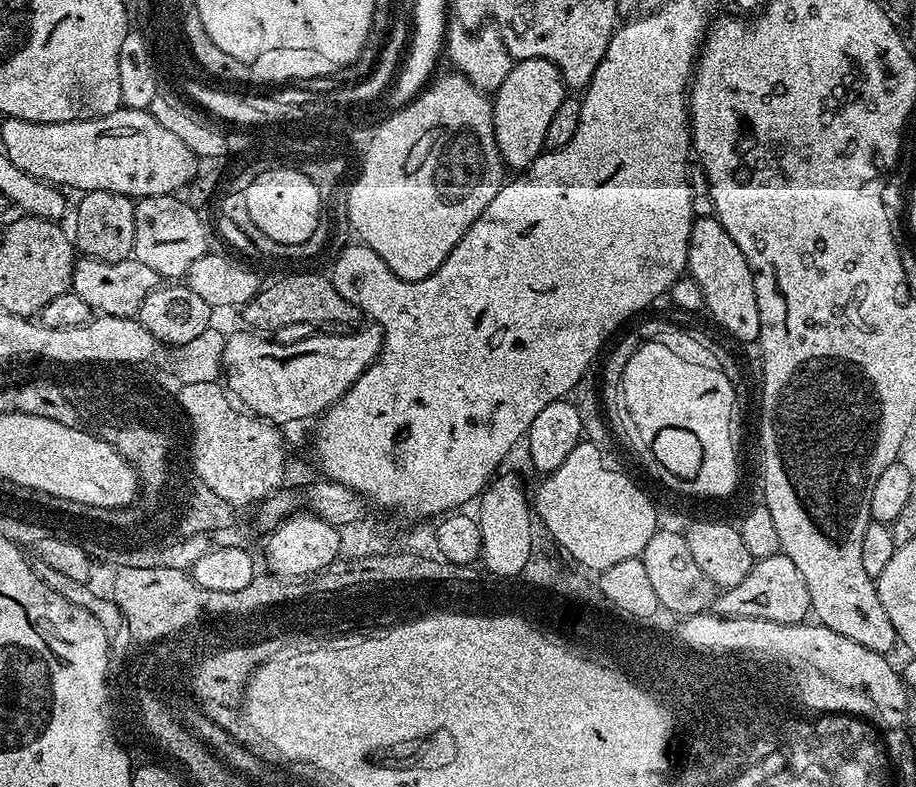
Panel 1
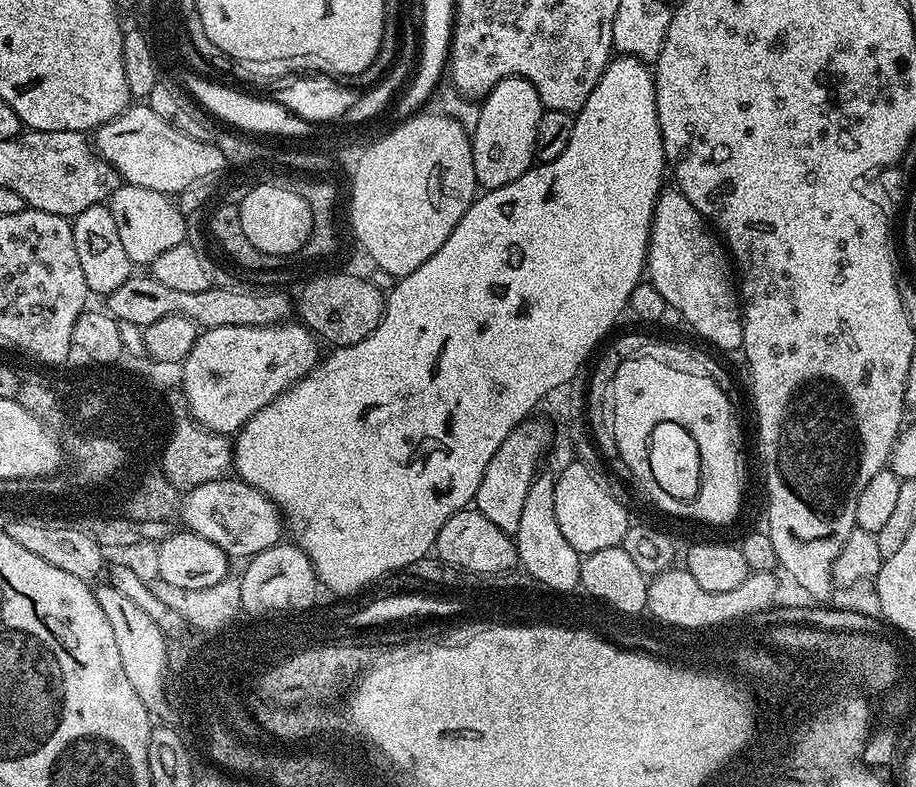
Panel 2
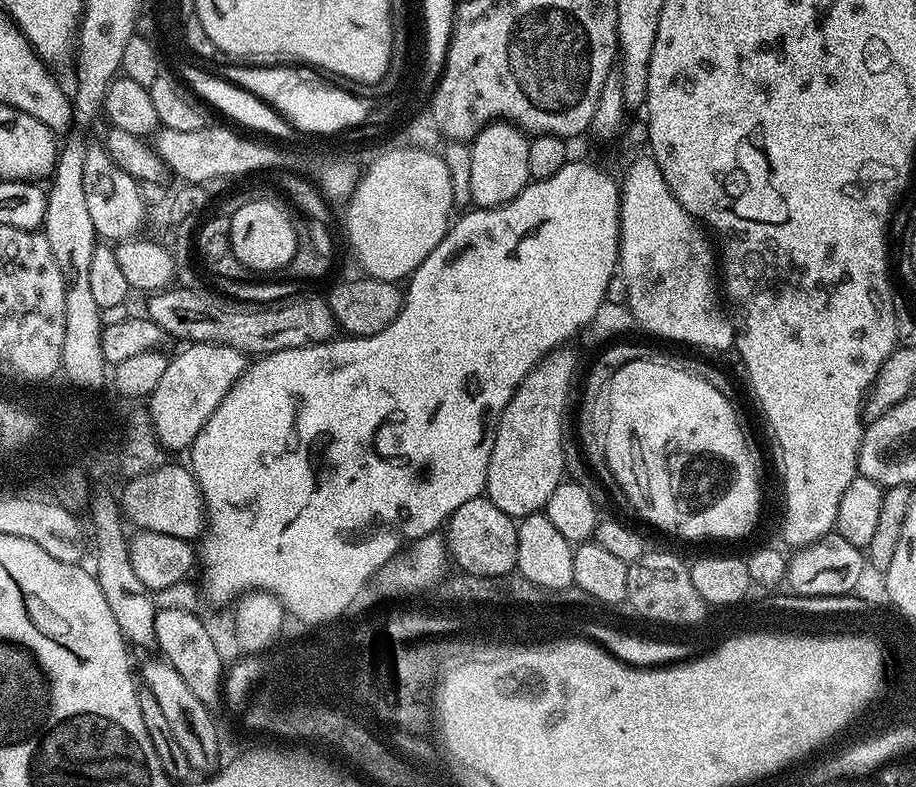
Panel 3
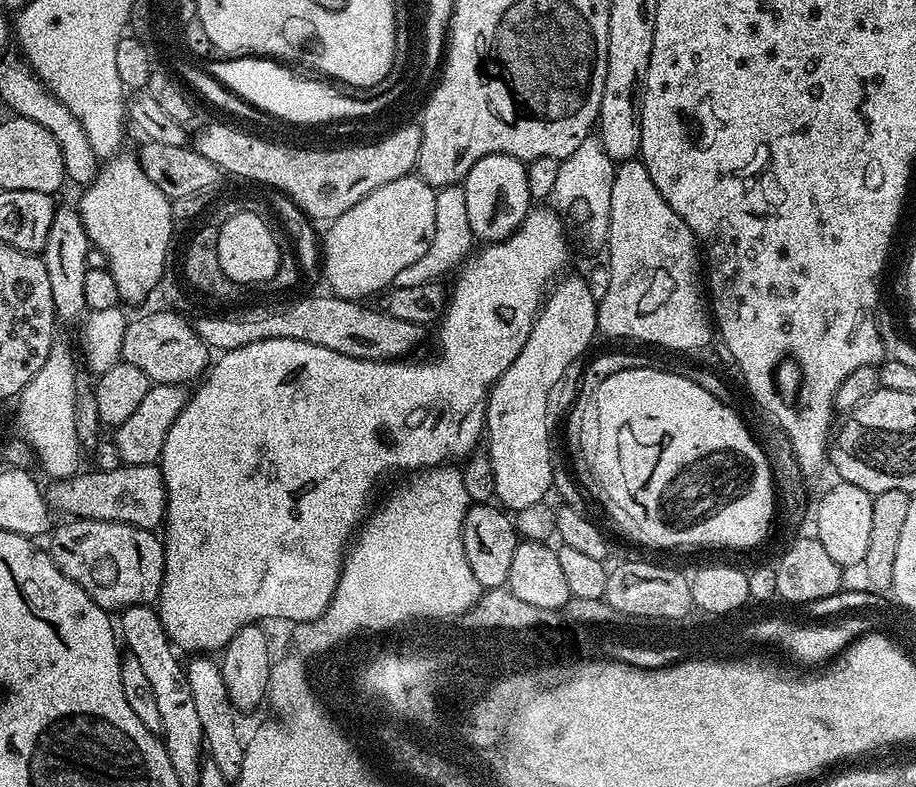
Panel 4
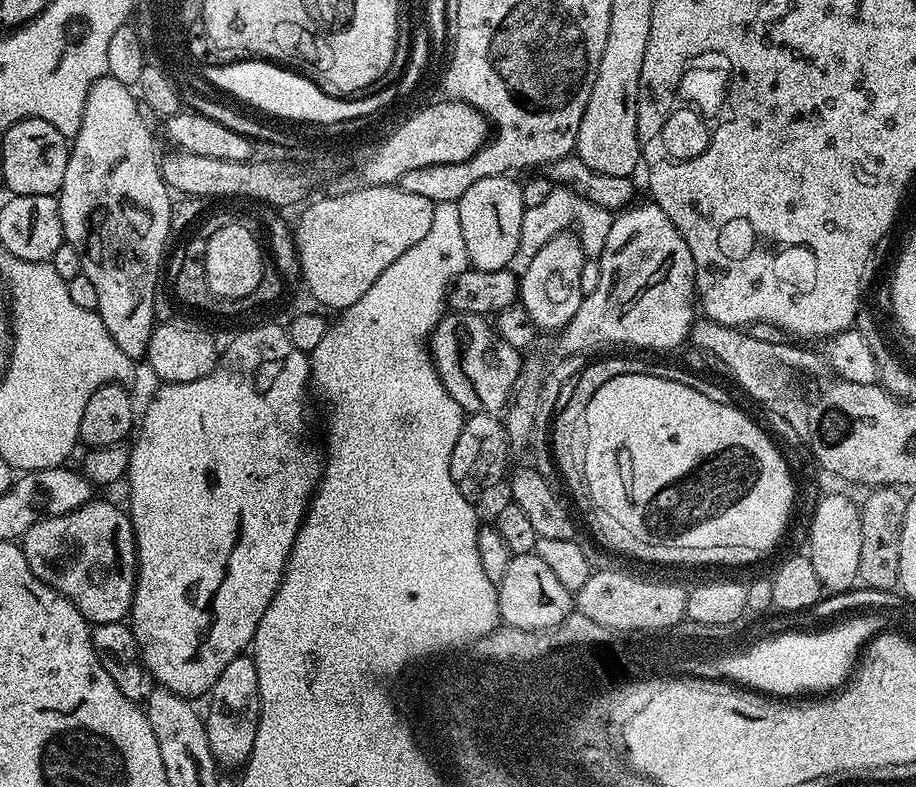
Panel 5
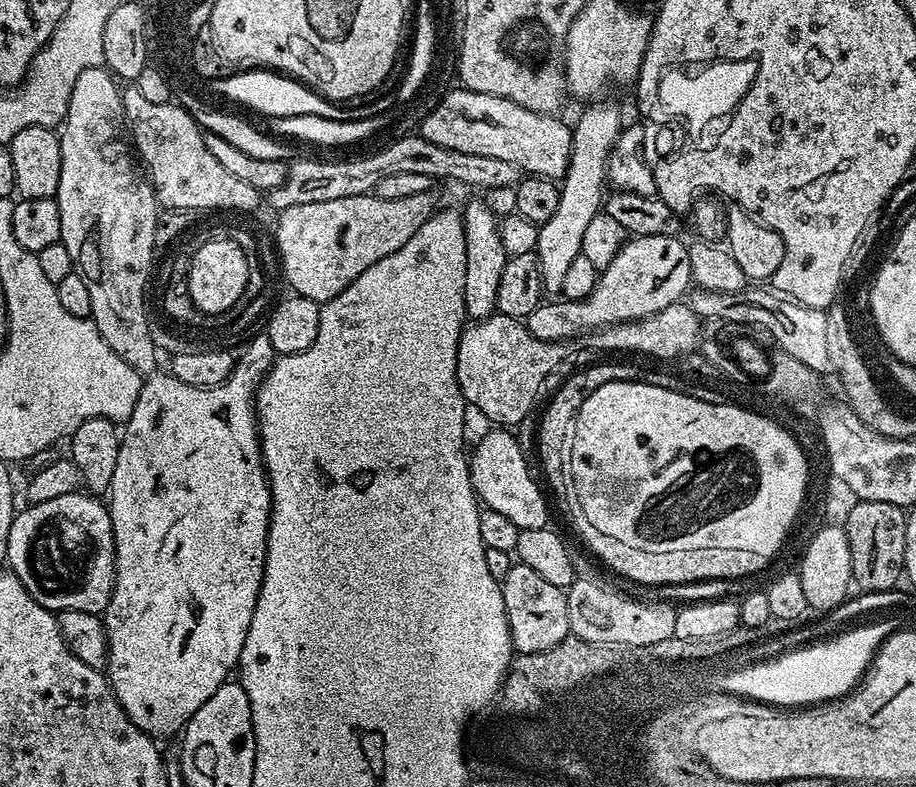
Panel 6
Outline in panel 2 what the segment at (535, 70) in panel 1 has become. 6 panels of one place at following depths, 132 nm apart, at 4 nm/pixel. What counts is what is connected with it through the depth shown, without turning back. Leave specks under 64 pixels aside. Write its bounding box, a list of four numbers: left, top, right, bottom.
[470,76,544,189]

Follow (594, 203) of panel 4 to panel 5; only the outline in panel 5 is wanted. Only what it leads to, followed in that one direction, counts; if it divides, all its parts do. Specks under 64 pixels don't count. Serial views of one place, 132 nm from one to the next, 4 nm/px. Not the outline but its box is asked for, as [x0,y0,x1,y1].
[519,186,613,258]

